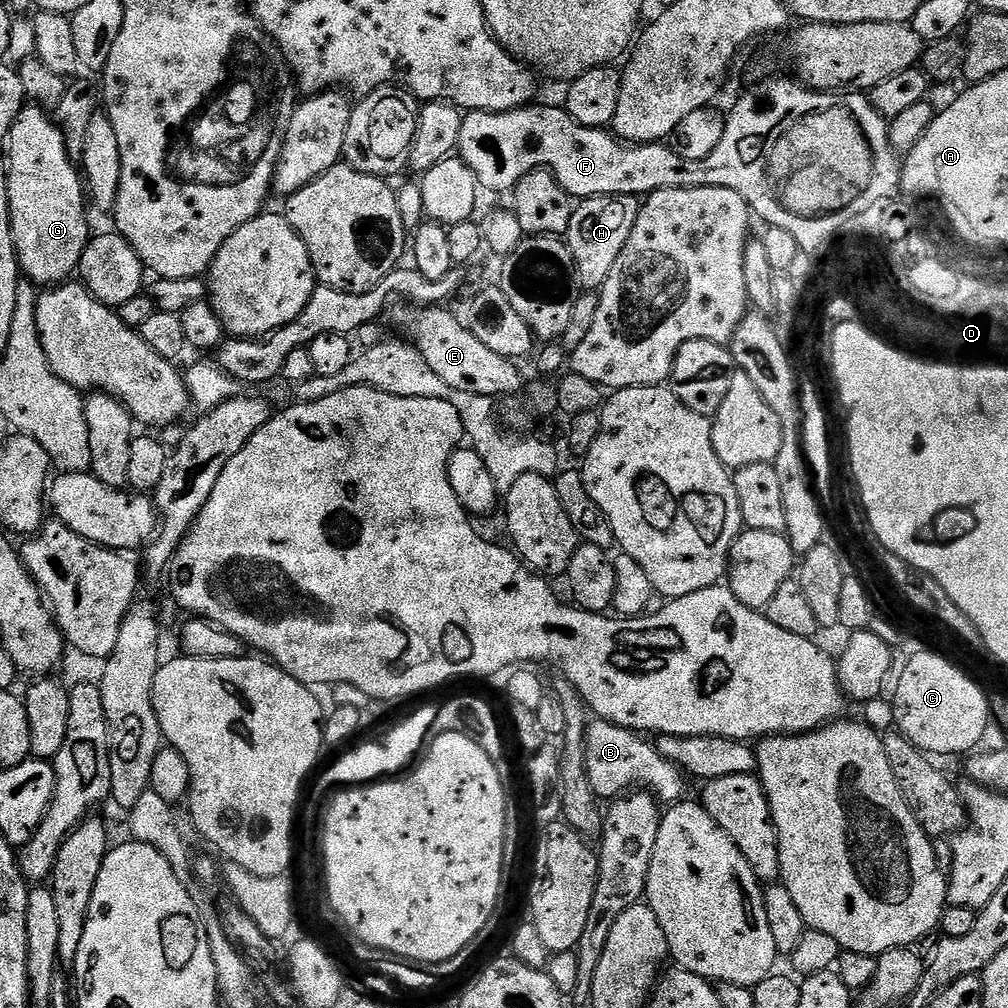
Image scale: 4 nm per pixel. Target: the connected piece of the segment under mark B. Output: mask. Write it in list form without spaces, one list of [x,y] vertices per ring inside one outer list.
[[[599,718],[589,723],[584,735],[586,770],[590,786],[601,801],[615,801],[629,790],[636,789],[647,790],[664,806],[671,806],[683,797],[680,795],[684,792],[685,777],[680,769],[658,754],[655,743],[648,741],[647,744],[644,740],[647,739],[631,728],[623,728]]]

